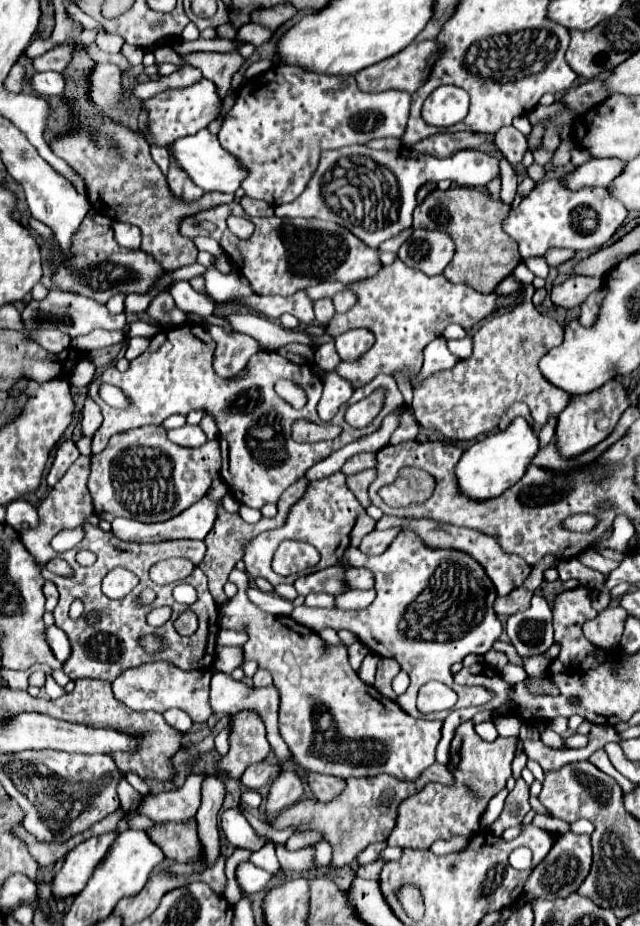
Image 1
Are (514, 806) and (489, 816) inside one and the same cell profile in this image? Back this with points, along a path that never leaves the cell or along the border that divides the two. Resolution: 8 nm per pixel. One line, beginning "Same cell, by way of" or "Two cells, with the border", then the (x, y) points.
Two cells, with the border (489, 831), (491, 825), (500, 817), (501, 813), (503, 812), (503, 809), (505, 808), (505, 799), (507, 799), (507, 795), (509, 795), (510, 792)

